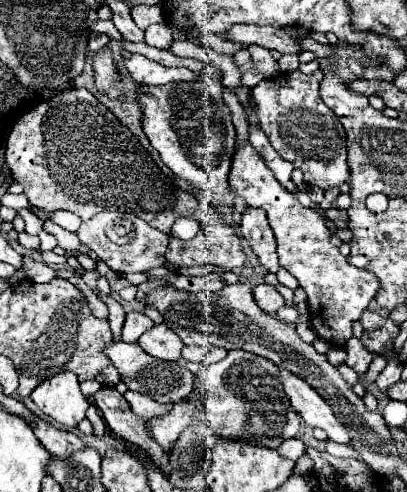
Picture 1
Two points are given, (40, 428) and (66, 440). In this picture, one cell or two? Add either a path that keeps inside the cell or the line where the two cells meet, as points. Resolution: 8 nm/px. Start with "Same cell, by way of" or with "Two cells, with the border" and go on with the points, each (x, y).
Same cell, by way of (51, 436)

